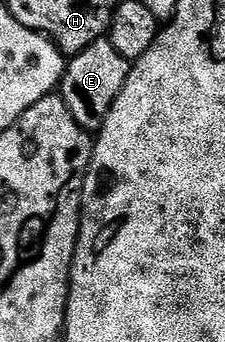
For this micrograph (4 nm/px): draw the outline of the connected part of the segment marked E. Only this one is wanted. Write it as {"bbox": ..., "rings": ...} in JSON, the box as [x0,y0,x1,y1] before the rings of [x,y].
{"bbox":[60,38,131,133],"rings":[[[109,38],[98,39],[88,49],[73,56],[60,84],[60,94],[76,121],[85,131],[96,133],[104,125],[112,104],[119,96],[130,72],[131,62],[120,56]]]}

